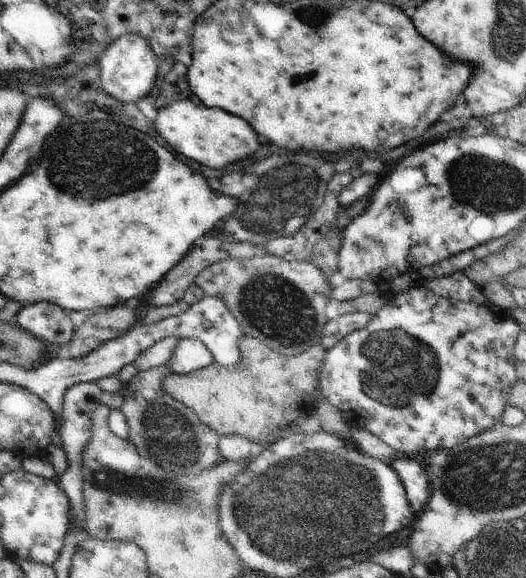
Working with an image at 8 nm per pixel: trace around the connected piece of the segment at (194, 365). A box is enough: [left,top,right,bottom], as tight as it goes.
[168,338,213,375]

